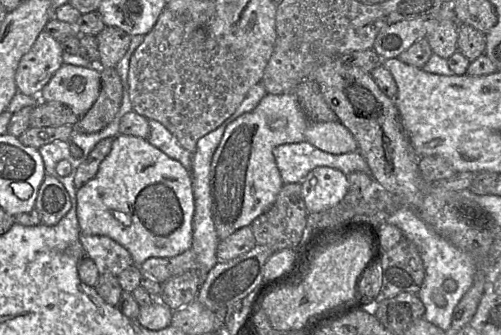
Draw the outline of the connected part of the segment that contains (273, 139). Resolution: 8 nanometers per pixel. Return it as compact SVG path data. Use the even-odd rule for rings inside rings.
M293 92L280 95L267 93L251 112L230 123L212 157L209 188L211 213L219 241L252 222L275 202L284 185L277 168L273 149L282 144L308 142L331 154L356 152L352 134L339 121L311 122L299 107Z

